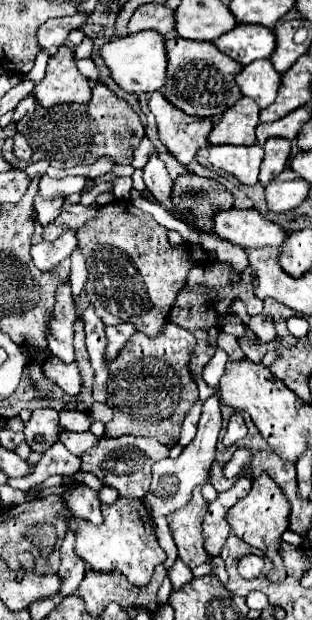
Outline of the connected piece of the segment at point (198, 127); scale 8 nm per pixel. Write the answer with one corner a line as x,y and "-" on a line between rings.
160,91
150,93
148,109
156,117
160,141
182,165
188,165
196,151
208,145
206,137
212,131
210,119
184,115
180,109
172,107

